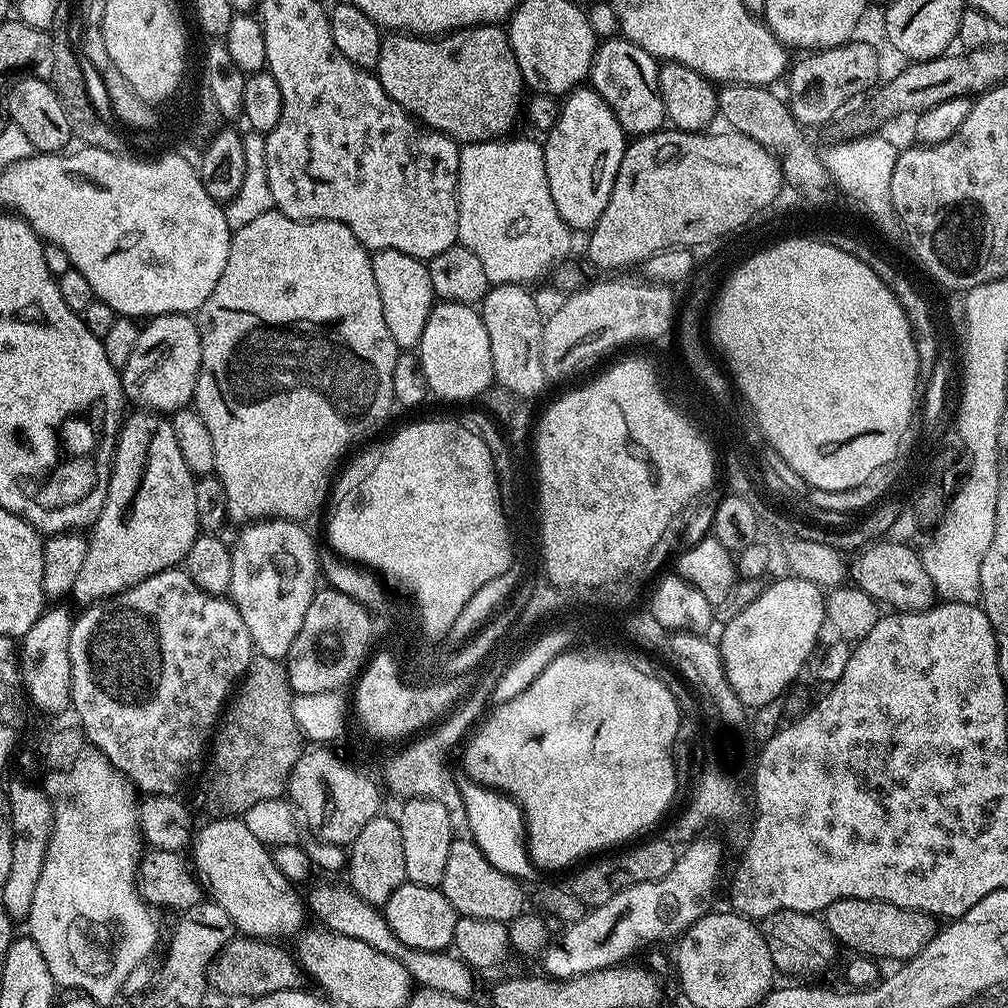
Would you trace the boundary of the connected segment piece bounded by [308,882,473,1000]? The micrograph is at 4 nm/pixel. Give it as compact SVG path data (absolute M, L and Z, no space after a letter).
M347 883L314 885L308 892L308 908L324 923L321 925L327 931L335 932L337 936L358 938L358 942L366 942L366 946L374 946L374 950L386 954L386 958L394 958L394 962L402 962L402 966L406 966L406 970L419 987L442 990L442 994L450 994L454 998L463 1000L473 995L473 973L459 956L449 954L447 951L423 952L406 946L406 942L402 942L402 938L398 938L398 934L390 930L383 911L377 905L363 900Z

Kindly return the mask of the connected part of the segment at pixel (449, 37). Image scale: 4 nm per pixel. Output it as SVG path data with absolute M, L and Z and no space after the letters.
M476 25L439 37L421 37L401 32L385 35L381 39L374 72L392 101L398 102L425 127L445 133L462 144L483 143L503 137L516 118L524 91L521 71L518 70L507 31L499 25Z

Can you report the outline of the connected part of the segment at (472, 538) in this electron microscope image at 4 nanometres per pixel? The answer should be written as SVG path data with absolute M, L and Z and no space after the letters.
M455 419L420 420L398 429L385 446L380 461L365 474L364 481L337 502L328 520L328 540L332 543L329 544L331 551L379 570L393 585L414 586L424 607L428 628L442 632L475 588L498 572L506 573L511 565L508 525L506 511L500 504L495 462L479 433L464 429Z

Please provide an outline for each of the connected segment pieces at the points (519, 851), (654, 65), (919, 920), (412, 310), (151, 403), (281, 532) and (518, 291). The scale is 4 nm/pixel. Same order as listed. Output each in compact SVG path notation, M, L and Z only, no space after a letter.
M466 774L456 776L456 785L462 794L463 819L468 819L470 839L486 854L487 860L502 874L510 874L510 878L527 882L538 875L538 869L532 862L532 855L528 853L528 837L524 831L524 814L515 800L498 792L494 788L487 788L474 782Z
M623 38L601 40L592 59L590 87L614 110L614 118L629 137L649 136L665 127L666 117L658 86L659 67L655 56Z
M842 898L836 900L822 913L828 935L837 945L849 948L852 954L871 957L877 962L896 960L903 962L923 950L938 931L938 924L925 912L911 912L881 900Z
M398 250L372 252L371 257L374 282L378 282L378 290L382 298L382 314L386 318L390 338L394 338L397 349L415 349L422 338L422 330L426 330L426 318L434 303L428 265L425 261L414 258L410 254L402 254Z
M191 315L151 317L141 327L138 346L130 354L130 362L122 369L125 397L144 410L171 414L193 403L202 358L200 335Z
M262 520L244 540L244 585L237 587L230 599L242 614L246 630L250 630L255 651L266 658L283 661L287 657L294 638L298 638L298 630L302 630L306 609L318 590L318 547L304 527L295 520Z
M493 284L478 305L486 334L490 334L490 358L494 362L492 375L501 388L531 401L546 385L542 370L542 330L545 317L523 284Z

